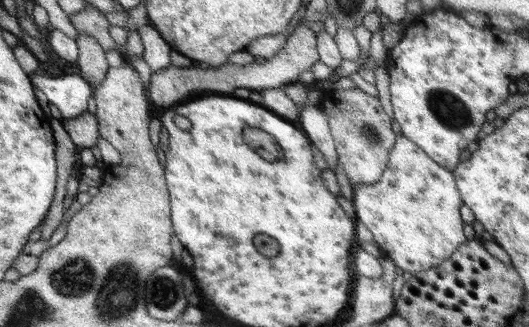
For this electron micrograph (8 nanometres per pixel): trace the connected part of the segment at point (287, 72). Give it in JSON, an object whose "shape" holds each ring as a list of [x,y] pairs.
{"shape":[[[301,25],[295,28],[288,36],[283,48],[277,52],[277,54],[266,59],[263,63],[255,61],[247,65],[223,64],[216,68],[177,67],[170,63],[163,69],[150,72],[147,84],[147,95],[148,98],[151,99],[153,107],[169,108],[170,106],[181,105],[189,99],[201,97],[205,95],[205,93],[233,93],[233,90],[239,89],[239,87],[256,92],[260,92],[262,89],[281,88],[287,84],[295,83],[297,81],[297,75],[303,73],[303,71],[310,70],[311,66],[317,61],[319,61],[317,35],[315,35],[313,31],[307,29],[307,27]]]}

